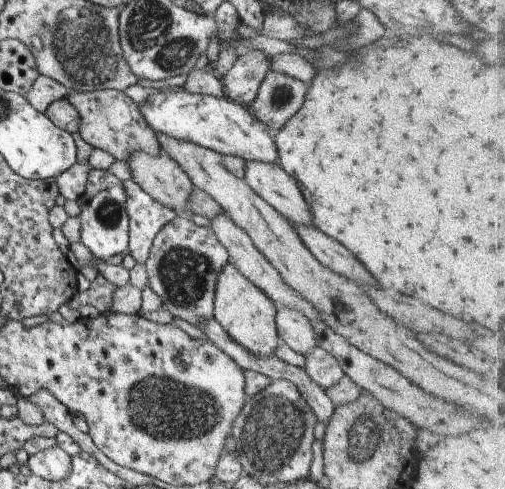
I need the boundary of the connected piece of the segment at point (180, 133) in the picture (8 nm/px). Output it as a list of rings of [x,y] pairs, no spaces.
[[[166,91],[154,93],[148,96],[144,105],[137,105],[147,126],[152,131],[166,134],[174,139],[186,140],[200,147],[205,147],[224,156],[234,156],[246,162],[264,162],[276,164],[277,149],[273,140],[272,132],[260,120],[251,114],[248,107],[229,100],[226,97],[215,98],[207,95],[196,95],[181,91]]]

